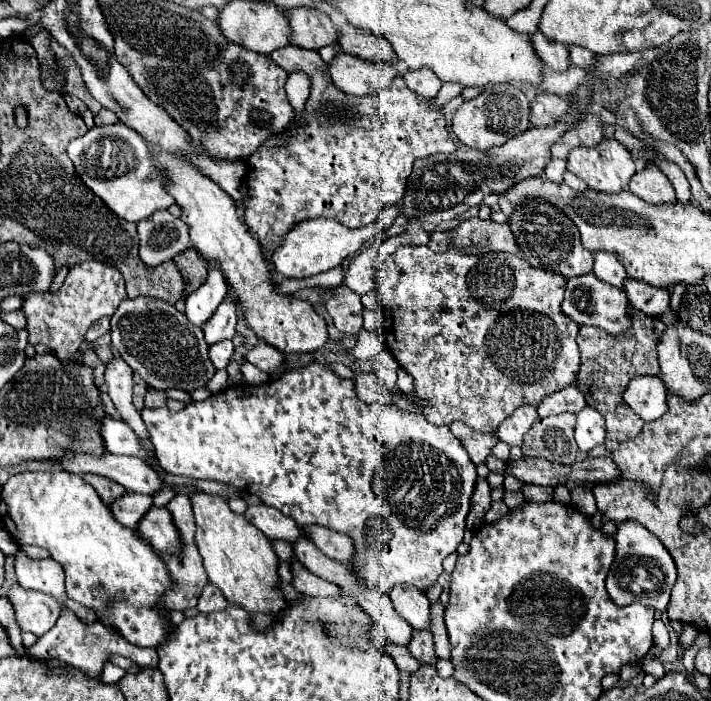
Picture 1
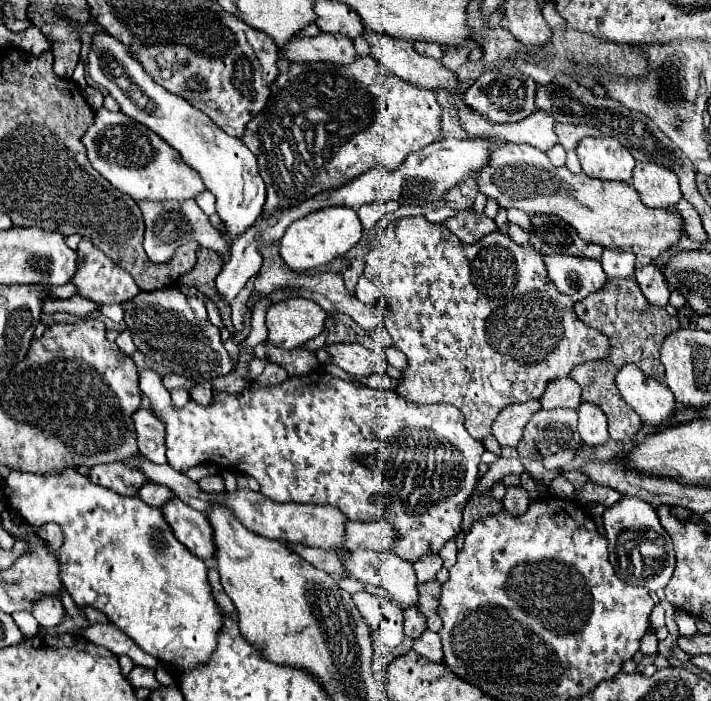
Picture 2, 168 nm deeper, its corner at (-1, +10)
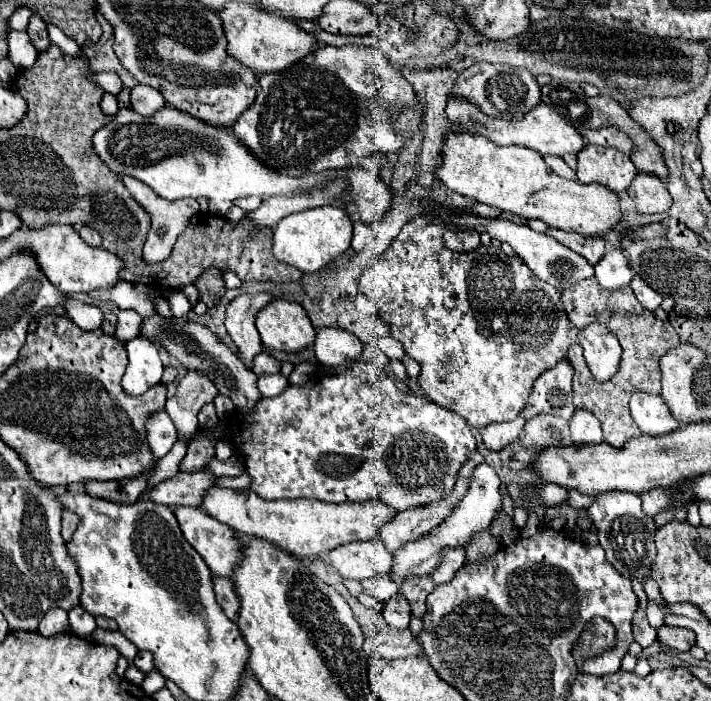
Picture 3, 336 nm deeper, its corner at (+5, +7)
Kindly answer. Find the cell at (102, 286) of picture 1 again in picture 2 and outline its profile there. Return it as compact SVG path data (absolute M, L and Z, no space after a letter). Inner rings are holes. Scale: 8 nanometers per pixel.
M87 237L79 247L79 269L73 283L79 287L79 295L97 303L125 303L139 293L133 277L119 269L101 249L97 249Z

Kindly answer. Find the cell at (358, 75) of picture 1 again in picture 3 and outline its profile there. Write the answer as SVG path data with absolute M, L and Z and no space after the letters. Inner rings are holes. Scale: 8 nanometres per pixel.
M229 2L223 12L221 12L223 28L229 40L227 52L249 66L255 74L265 74L265 72L281 72L295 64L297 60L305 58L307 52L315 50L317 46L317 36L311 32L301 30L295 22L281 18L279 14L265 12L253 4L243 4L243 2Z

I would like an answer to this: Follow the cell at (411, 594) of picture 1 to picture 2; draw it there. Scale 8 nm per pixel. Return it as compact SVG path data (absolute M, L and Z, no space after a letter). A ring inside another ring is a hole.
M357 549L343 555L347 571L363 581L377 587L383 587L391 599L395 599L403 609L415 605L417 601L417 583L411 563L401 559L391 551L371 551Z

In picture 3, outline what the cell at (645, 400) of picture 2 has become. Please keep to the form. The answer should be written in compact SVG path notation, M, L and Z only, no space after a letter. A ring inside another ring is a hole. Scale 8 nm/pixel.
M633 392L631 402L631 416L641 428L641 432L649 436L669 434L679 428L677 420L673 420L673 414L669 412L667 404L661 400L659 394L645 394L645 392Z

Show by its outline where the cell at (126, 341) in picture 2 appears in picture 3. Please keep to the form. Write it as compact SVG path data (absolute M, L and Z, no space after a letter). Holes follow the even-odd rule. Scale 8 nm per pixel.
M119 310L117 314L117 330L115 330L115 338L119 342L129 342L131 338L135 338L139 334L139 324L141 324L141 316L133 310Z

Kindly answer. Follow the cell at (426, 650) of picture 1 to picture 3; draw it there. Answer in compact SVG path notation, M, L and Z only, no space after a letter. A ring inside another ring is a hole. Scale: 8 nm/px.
M397 594L397 596L389 598L383 604L383 616L391 628L407 630L409 622L411 622L411 608L409 608L409 602L405 600L405 596Z

